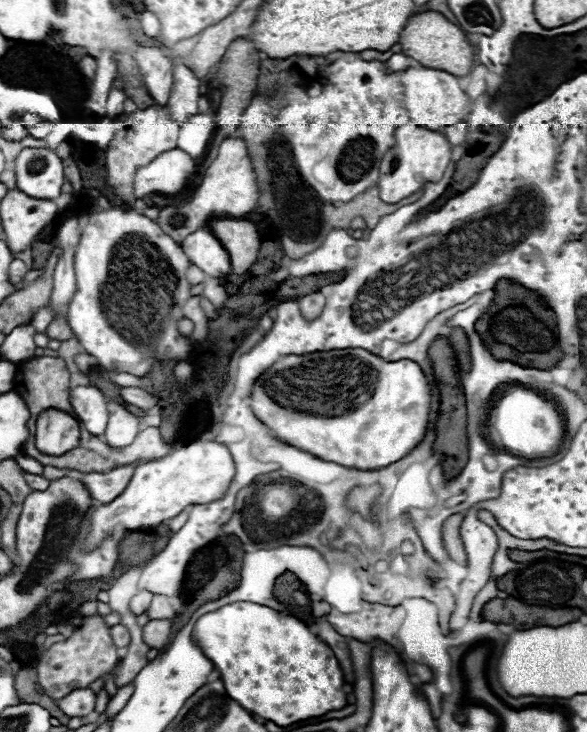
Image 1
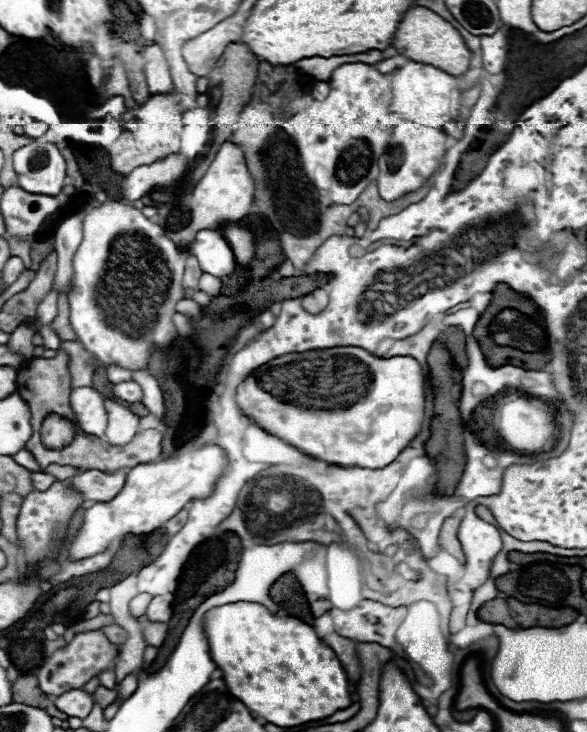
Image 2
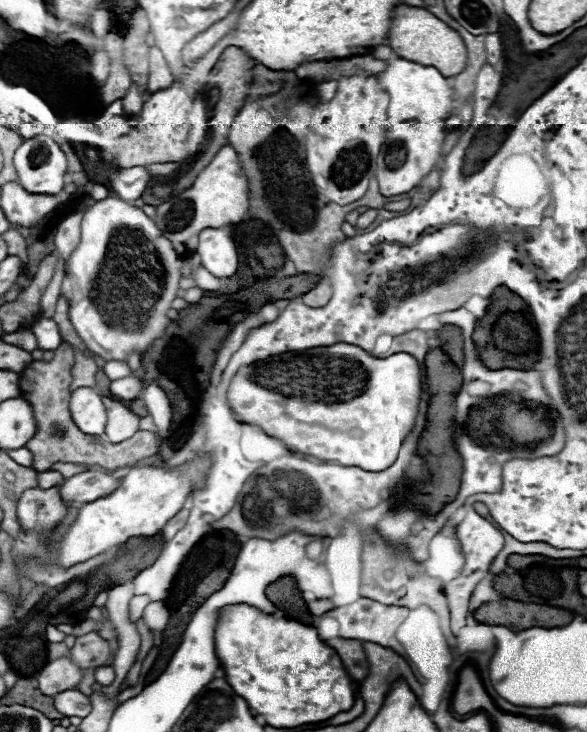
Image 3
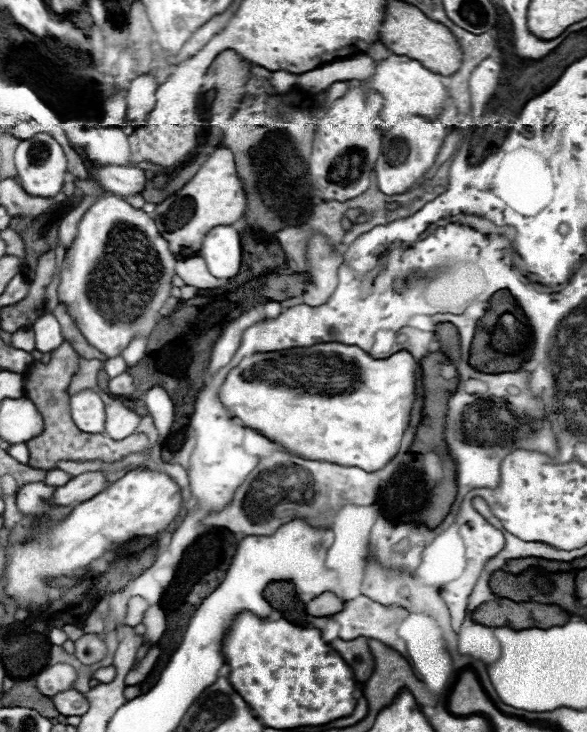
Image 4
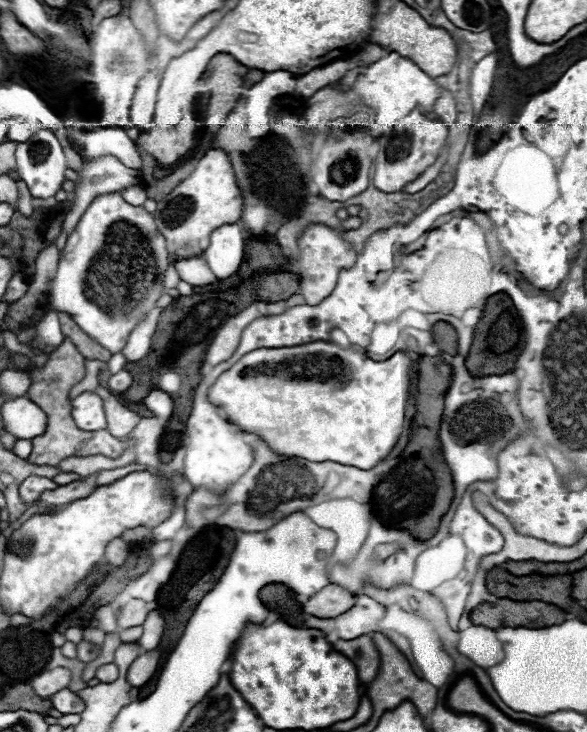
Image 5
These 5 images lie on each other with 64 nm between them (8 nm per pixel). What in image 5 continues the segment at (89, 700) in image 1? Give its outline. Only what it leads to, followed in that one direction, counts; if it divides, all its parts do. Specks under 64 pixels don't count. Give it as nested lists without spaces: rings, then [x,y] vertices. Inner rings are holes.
[[[64,688],[62,692],[56,692],[56,694],[50,698],[50,702],[52,702],[52,706],[54,706],[60,714],[80,714],[80,712],[84,710],[82,698],[80,698],[76,692],[68,690],[68,688]]]

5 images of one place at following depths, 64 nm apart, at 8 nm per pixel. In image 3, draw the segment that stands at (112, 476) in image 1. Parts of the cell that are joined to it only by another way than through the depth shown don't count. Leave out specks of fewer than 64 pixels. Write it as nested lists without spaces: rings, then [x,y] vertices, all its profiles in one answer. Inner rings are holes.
[[[88,470],[88,472],[82,472],[82,474],[68,478],[60,486],[60,496],[64,502],[84,504],[84,502],[92,502],[100,496],[110,494],[112,490],[116,490],[118,484],[120,484],[120,480],[112,478],[108,472]]]

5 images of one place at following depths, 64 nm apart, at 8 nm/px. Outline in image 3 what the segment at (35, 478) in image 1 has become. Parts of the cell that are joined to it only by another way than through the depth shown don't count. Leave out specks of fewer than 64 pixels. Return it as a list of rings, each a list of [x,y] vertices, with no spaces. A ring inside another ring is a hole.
[[[48,470],[48,472],[42,472],[40,476],[38,476],[40,480],[38,480],[38,486],[40,488],[52,488],[52,486],[62,486],[64,484],[64,476],[60,474],[60,472],[54,472],[54,470]]]

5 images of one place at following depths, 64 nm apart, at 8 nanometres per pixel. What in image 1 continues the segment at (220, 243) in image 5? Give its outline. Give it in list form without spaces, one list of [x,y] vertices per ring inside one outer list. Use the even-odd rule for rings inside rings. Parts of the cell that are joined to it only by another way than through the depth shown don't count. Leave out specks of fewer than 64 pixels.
[[[208,228],[196,230],[180,246],[186,252],[186,256],[190,258],[190,262],[196,264],[208,276],[222,278],[232,270],[230,254]]]

